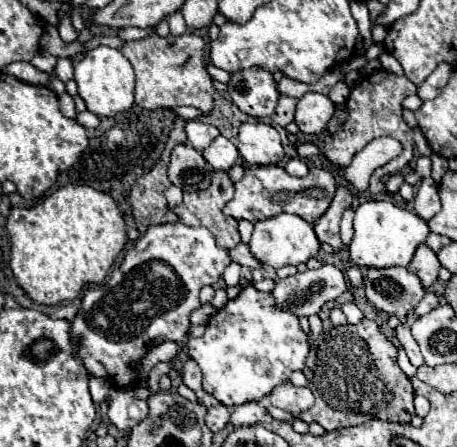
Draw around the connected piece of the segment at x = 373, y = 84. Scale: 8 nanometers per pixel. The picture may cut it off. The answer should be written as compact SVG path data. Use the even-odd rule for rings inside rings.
M379 70L379 72L373 72L371 76L363 78L361 84L357 84L351 90L351 96L347 100L347 108L349 108L347 122L343 124L343 128L339 132L333 134L333 140L329 144L325 144L325 148L323 148L323 156L327 158L327 162L335 168L345 168L351 164L355 152L359 152L375 136L397 138L403 144L403 152L389 164L377 168L371 178L371 192L375 192L375 194L385 192L385 178L401 172L405 166L409 166L409 162L413 158L413 132L401 116L401 112L403 112L401 102L405 100L405 96L415 94L415 92L417 92L417 86L409 78L395 76L393 72L387 72L387 70Z

